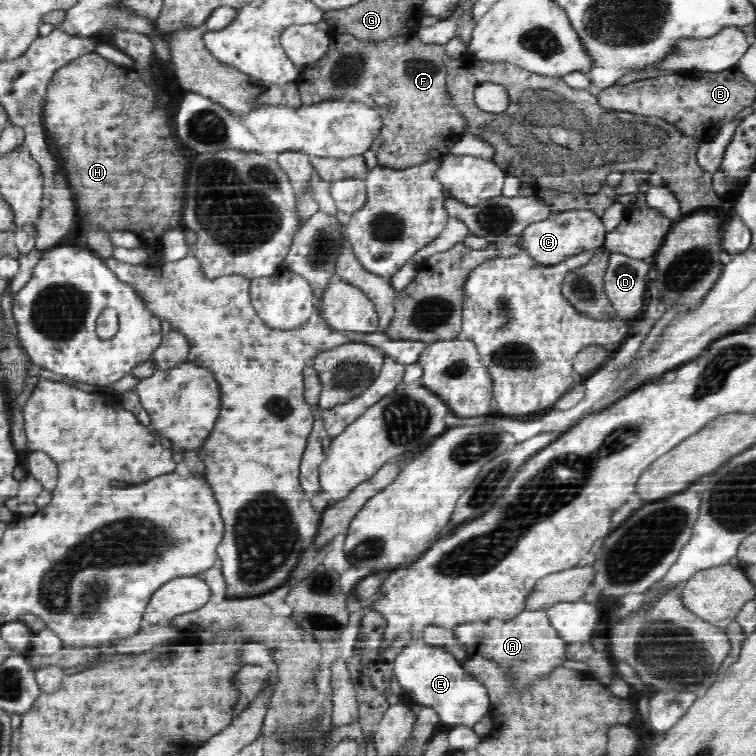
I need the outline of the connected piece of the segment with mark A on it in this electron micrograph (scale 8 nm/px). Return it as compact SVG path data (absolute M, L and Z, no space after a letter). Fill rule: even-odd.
M543 609L524 610L512 620L486 620L482 622L466 622L454 628L456 639L464 643L470 659L474 656L486 656L498 662L509 674L516 676L515 690L522 693L530 682L548 674L556 666L566 666L572 670L588 670L582 662L572 662L566 658L566 645L558 636L557 630L550 624L550 619ZM556 664L556 666L554 666Z

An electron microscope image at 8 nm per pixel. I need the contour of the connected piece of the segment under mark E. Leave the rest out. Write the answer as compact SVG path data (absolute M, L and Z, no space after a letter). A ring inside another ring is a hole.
M411 641L396 656L394 672L403 691L411 693L417 704L434 708L444 725L456 727L463 725L473 728L485 716L490 714L490 699L487 689L471 675L468 675L462 663L446 653L442 647L434 647L427 642Z

